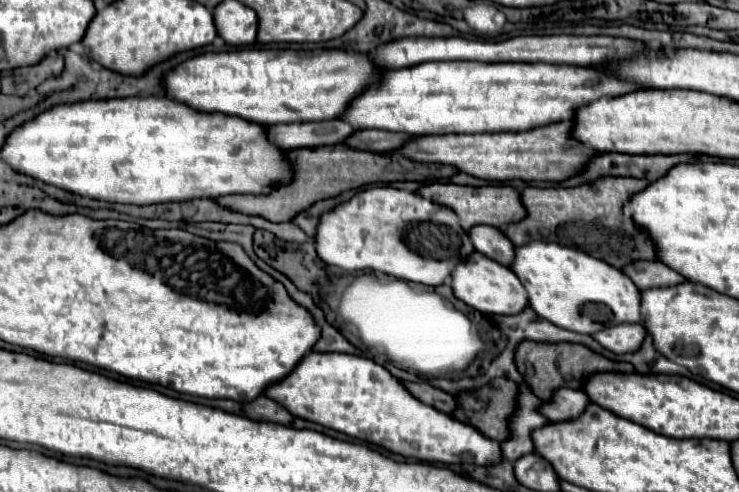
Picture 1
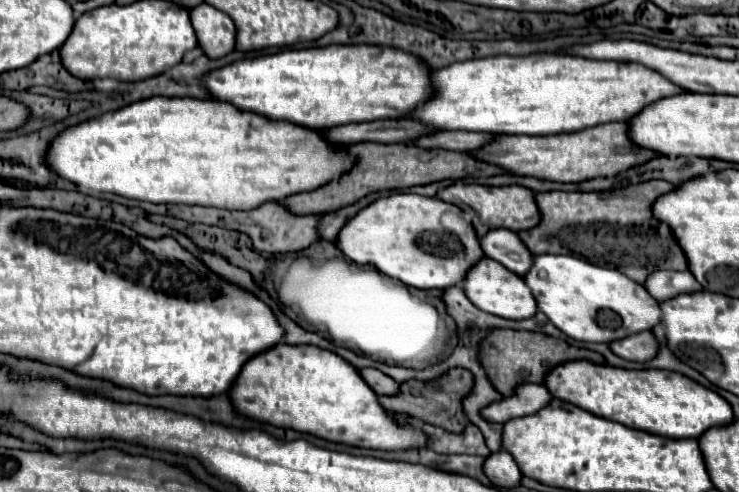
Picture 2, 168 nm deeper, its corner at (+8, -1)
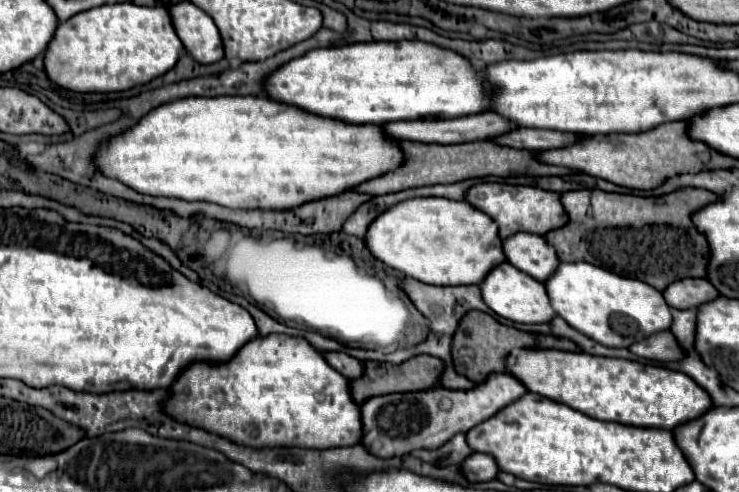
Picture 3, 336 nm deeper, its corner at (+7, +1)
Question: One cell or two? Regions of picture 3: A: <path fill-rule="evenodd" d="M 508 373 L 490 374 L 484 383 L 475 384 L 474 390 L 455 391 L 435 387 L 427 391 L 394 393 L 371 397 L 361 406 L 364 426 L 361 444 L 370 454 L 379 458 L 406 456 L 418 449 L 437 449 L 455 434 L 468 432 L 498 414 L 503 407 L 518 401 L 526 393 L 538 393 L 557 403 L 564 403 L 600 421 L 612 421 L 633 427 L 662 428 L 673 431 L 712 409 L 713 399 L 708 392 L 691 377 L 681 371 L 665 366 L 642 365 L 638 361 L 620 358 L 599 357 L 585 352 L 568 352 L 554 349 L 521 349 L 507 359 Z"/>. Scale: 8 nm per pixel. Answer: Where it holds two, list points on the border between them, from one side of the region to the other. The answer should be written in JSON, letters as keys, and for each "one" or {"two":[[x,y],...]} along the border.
{"A":{"two":[[509,372],[520,381],[529,391]]}}

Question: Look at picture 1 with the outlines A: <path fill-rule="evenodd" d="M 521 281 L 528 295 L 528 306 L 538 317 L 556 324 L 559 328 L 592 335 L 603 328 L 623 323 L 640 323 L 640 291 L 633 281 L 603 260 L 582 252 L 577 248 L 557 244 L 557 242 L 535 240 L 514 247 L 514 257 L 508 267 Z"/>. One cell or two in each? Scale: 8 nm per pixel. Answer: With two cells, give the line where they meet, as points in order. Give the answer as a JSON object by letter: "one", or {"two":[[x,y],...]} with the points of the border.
{"A":"one"}

